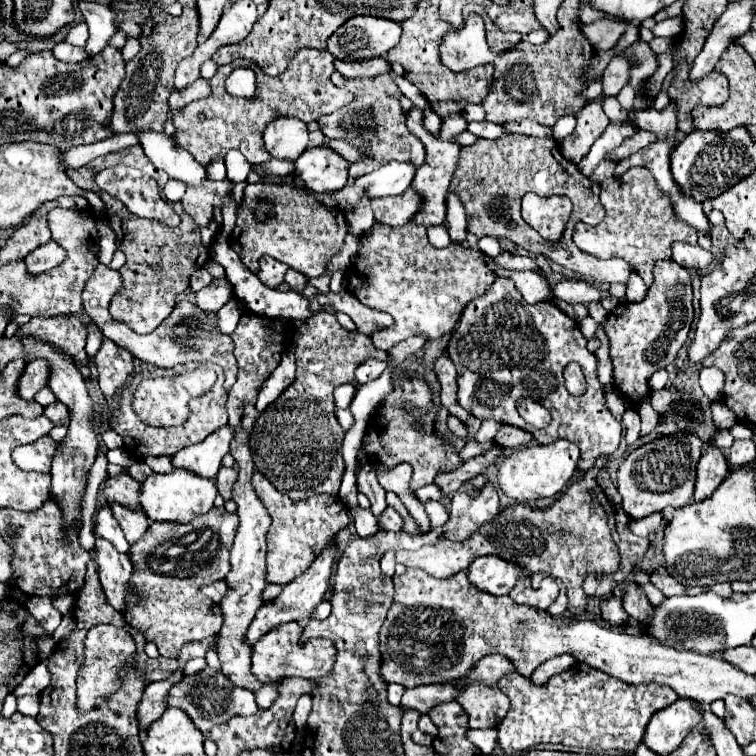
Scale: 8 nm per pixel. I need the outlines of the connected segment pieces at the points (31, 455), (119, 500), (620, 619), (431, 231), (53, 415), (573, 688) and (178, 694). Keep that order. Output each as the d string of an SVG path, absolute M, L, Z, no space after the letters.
M42 436L40 440L28 444L28 446L18 446L12 452L12 460L20 470L38 470L46 472L50 470L52 456L58 448L58 442L54 442L48 436Z
M124 472L116 478L106 478L102 494L104 494L106 502L110 502L110 504L122 504L124 508L142 512L142 508L138 508L140 488L142 488L142 484L138 480L134 480L128 472Z
M610 596L608 600L604 600L600 606L600 614L610 626L622 626L630 620L630 616L622 608L622 596Z
M443 225L431 226L427 228L427 236L430 243L438 249L445 248L452 242L447 230Z
M54 402L50 406L44 408L44 416L54 424L62 424L62 426L68 426L68 408L62 404L62 402Z
M572 666L570 670L566 670L558 676L552 676L546 684L540 684L540 686L532 684L530 678L513 672L499 680L498 688L502 688L502 692L510 698L510 710L508 710L506 718L502 720L502 724L498 726L500 728L498 744L506 754L520 754L536 744L564 744L564 746L586 748L586 750L594 750L594 752L610 750L610 748L636 750L652 714L678 700L678 694L668 686L626 684L626 682L606 676L604 672L598 672L596 668L590 668L590 666Z
M210 666L204 668L196 676L190 676L190 678L186 676L178 686L174 686L170 690L166 702L168 702L168 706L178 706L178 708L186 710L188 716L192 718L192 722L204 734L208 734L214 724L228 722L236 714L240 714L240 716L254 714L254 696L240 696L240 688L236 688L220 670L214 670Z

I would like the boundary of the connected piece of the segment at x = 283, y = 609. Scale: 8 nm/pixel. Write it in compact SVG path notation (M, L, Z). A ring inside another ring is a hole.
M330 542L330 548L324 548L318 558L310 564L310 568L298 576L294 582L286 584L282 588L282 594L272 600L272 602L266 602L254 616L250 628L248 628L248 634L246 634L246 642L252 646L254 642L258 642L258 638L262 634L266 634L270 628L278 626L278 624L284 624L284 622L290 622L290 620L296 620L296 622L304 622L304 620L310 620L316 606L324 600L328 588L330 588L330 576L332 576L332 566L334 566L334 556L336 556L336 542Z

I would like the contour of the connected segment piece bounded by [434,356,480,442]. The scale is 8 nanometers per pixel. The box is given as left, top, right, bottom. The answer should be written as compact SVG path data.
M440 356L434 362L434 372L436 372L436 376L440 380L440 386L442 386L442 392L440 392L442 404L448 408L450 414L454 414L456 418L460 418L466 424L466 428L468 428L466 442L474 440L474 436L476 436L476 432L480 428L480 420L476 420L470 412L466 412L456 402L456 366L454 366L454 362L448 356Z

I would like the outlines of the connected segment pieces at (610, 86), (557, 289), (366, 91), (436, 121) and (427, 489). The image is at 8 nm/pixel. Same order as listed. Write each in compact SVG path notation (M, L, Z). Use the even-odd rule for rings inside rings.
M614 56L604 70L604 96L616 96L628 82L628 60L622 56Z
M562 280L550 286L550 294L554 300L564 300L564 302L574 302L574 304L600 300L600 290L582 280Z
M334 72L330 79L335 86L350 90L354 94L354 102L342 106L342 112L332 112L332 114L320 116L318 124L326 138L342 138L348 144L352 144L354 148L358 148L360 154L364 154L362 160L348 166L350 178L362 176L366 172L366 168L370 168L370 170L378 168L378 158L410 162L410 164L414 164L414 168L420 168L424 164L426 152L422 148L422 142L408 132L406 120L400 110L402 92L398 90L396 82L388 74L352 80L352 78L344 78L342 74ZM366 144L368 144L368 148L366 148Z
M426 108L424 110L424 126L426 126L428 132L432 132L434 136L438 136L438 132L442 128L442 118L432 108Z
M430 484L430 486L422 486L416 490L416 496L422 500L422 502L428 502L428 500L438 500L438 502L444 502L444 492L436 486L436 484Z

